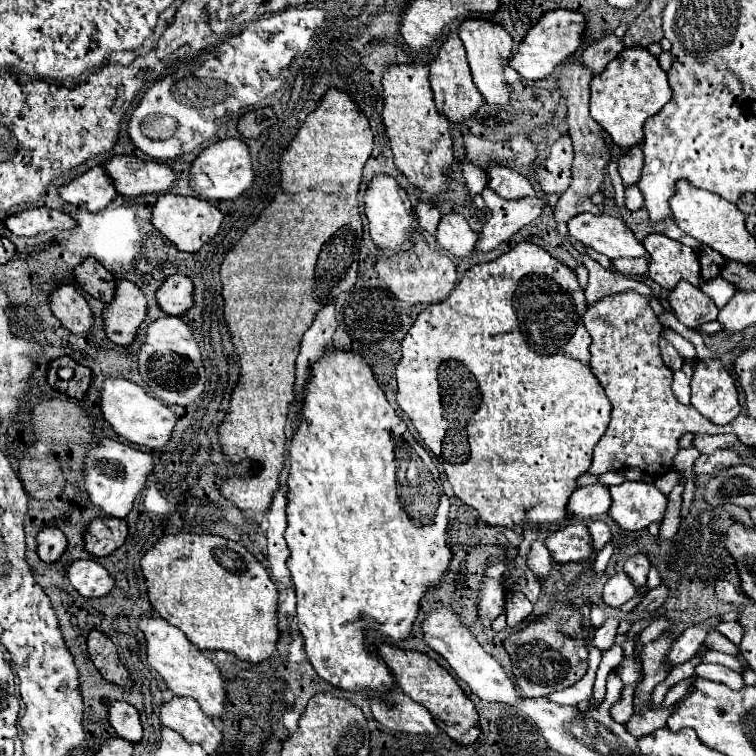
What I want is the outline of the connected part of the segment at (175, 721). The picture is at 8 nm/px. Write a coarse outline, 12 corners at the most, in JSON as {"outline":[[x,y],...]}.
{"outline":[[175,695],[159,721],[215,753],[221,731],[195,699]]}

